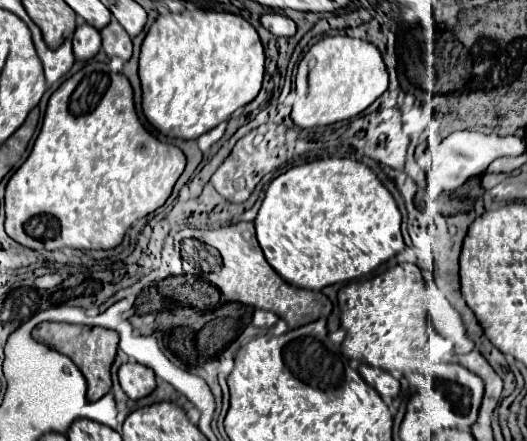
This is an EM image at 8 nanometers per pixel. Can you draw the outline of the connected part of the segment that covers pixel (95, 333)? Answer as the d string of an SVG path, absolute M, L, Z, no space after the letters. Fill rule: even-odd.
M40 323L34 327L32 337L46 345L56 349L58 353L68 355L76 367L82 371L82 375L88 381L88 399L90 401L98 401L100 397L104 397L110 387L112 387L112 379L110 379L110 367L116 359L116 351L118 351L118 333L110 331L110 329L102 329L102 327L86 327L86 325L68 325L68 323Z

